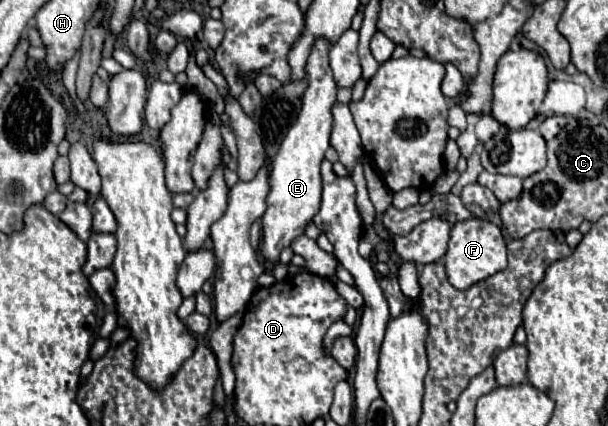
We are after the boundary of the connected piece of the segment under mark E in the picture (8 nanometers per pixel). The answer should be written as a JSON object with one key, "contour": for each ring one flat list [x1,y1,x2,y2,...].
{"contour":[[318,37,312,45,308,63,306,63,306,79,308,87,302,93,302,105,298,111,296,121,292,123,290,131,286,133,280,151,274,157,274,169,270,175,270,193,266,197,266,213,262,215,262,253,266,261,276,263,280,249,288,247,290,241,304,233,306,223,316,215,320,209,320,193,322,193,322,179,320,179,320,163,324,161,324,153,330,147,330,133,332,133,332,107,336,105,338,87,332,77,332,69,328,63,332,43,326,37]]}

